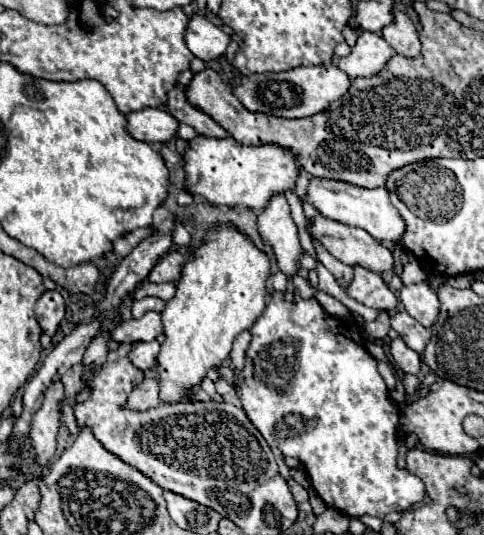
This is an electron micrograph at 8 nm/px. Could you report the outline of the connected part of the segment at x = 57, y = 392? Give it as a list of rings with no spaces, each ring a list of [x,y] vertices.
[[[56,380],[44,392],[44,402],[38,408],[38,412],[34,414],[30,438],[32,438],[32,446],[36,452],[36,460],[42,466],[48,460],[52,460],[56,454],[56,434],[58,434],[58,426],[62,420],[62,404],[64,402],[66,402],[64,384],[62,384],[62,380]]]

